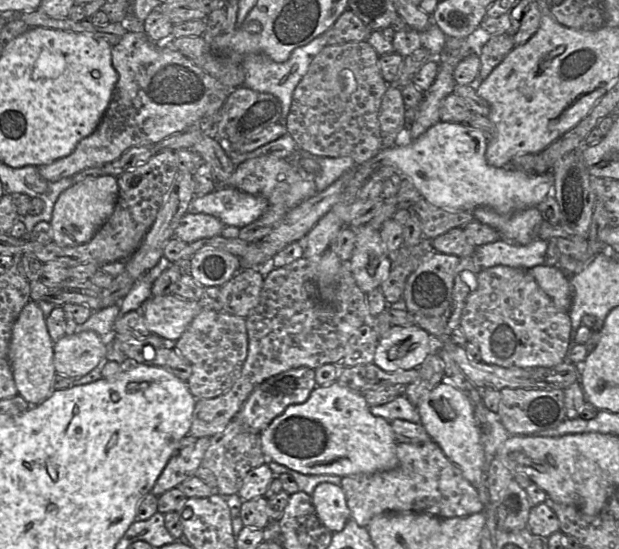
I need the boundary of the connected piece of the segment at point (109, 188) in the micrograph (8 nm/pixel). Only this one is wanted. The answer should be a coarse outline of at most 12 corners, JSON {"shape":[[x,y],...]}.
{"shape":[[86,178],[58,197],[53,242],[88,243],[112,215],[118,178]]}

